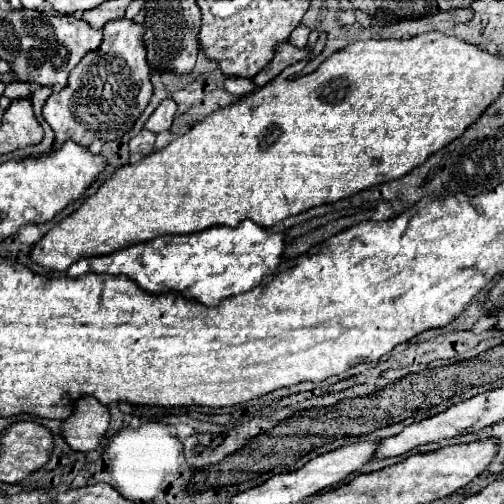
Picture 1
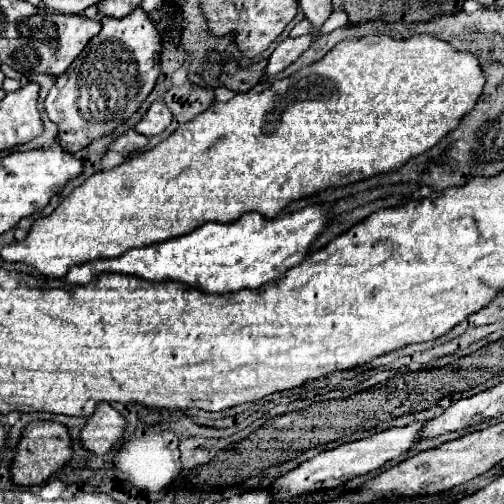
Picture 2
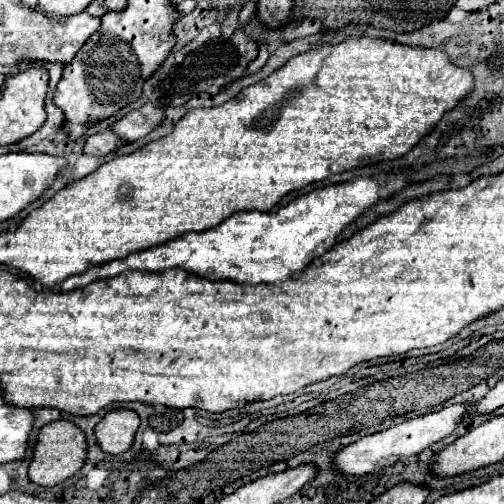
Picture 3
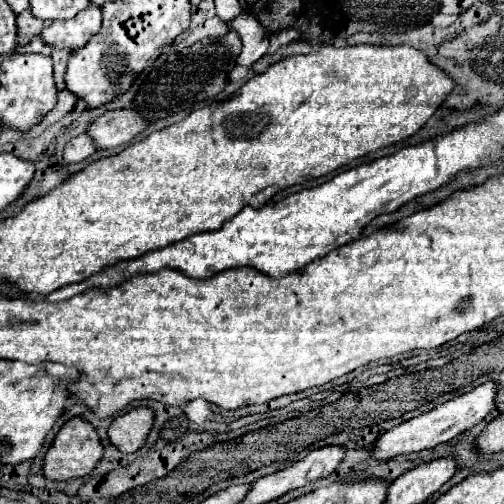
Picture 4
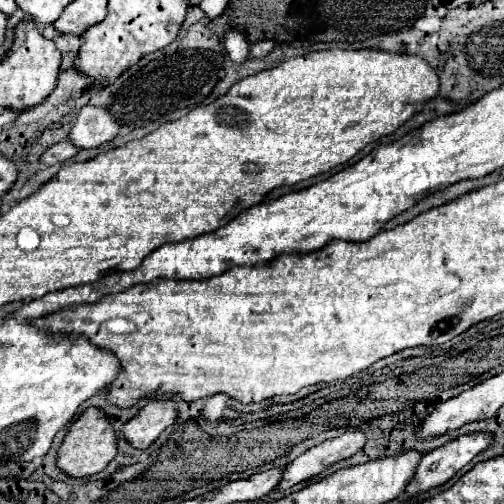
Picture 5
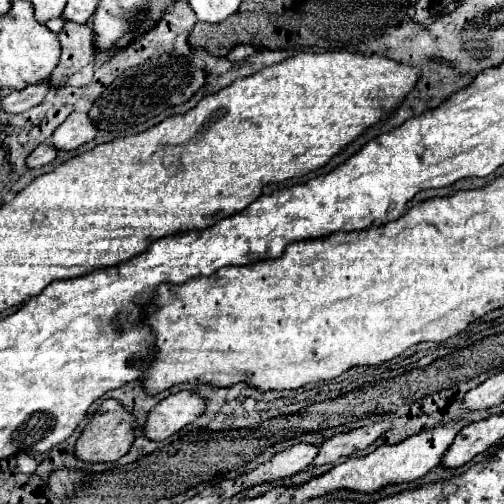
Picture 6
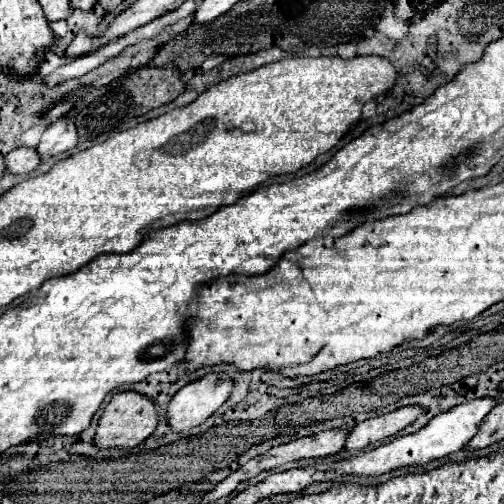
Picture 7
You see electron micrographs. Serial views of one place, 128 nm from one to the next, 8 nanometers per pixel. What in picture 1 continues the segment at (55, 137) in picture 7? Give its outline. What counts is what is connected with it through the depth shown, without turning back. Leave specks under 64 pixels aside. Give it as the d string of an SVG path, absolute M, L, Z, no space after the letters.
M166 98L160 102L160 106L154 110L154 114L148 118L146 122L146 130L158 134L164 130L172 128L174 122L174 114L176 114L176 102L172 98Z

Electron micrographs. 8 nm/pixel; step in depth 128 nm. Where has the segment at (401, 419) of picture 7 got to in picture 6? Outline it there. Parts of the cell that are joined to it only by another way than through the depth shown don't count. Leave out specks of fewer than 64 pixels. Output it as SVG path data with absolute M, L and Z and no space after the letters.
M390 420L374 422L374 424L354 428L348 432L340 432L340 434L328 438L326 442L322 442L320 452L314 460L314 466L334 464L340 460L340 456L352 456L354 452L368 448L376 438L380 438L386 430L390 430L390 426L392 426Z

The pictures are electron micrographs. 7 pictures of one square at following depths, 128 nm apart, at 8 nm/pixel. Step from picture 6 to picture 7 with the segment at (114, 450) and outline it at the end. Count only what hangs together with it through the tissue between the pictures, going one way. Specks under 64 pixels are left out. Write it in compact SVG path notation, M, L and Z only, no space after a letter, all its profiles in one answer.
M134 390L118 392L118 394L114 394L114 398L106 406L104 414L100 416L94 444L98 448L112 448L112 446L128 446L128 448L132 448L132 446L144 442L148 436L154 434L154 430L158 426L158 418L160 418L158 404L150 396L134 392Z

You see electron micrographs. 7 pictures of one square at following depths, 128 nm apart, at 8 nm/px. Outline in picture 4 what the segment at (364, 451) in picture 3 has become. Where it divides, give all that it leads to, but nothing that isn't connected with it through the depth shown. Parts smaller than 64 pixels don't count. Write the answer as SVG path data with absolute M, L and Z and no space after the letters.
M494 380L484 382L482 386L470 390L464 394L464 398L452 398L450 404L440 404L430 412L424 412L392 430L388 430L386 434L382 434L376 442L374 442L374 456L378 460L390 460L394 456L400 454L410 454L410 452L420 452L424 448L434 448L442 442L452 440L454 436L458 436L460 432L476 426L480 420L484 420L494 408L496 408L496 394L498 394L498 384Z

